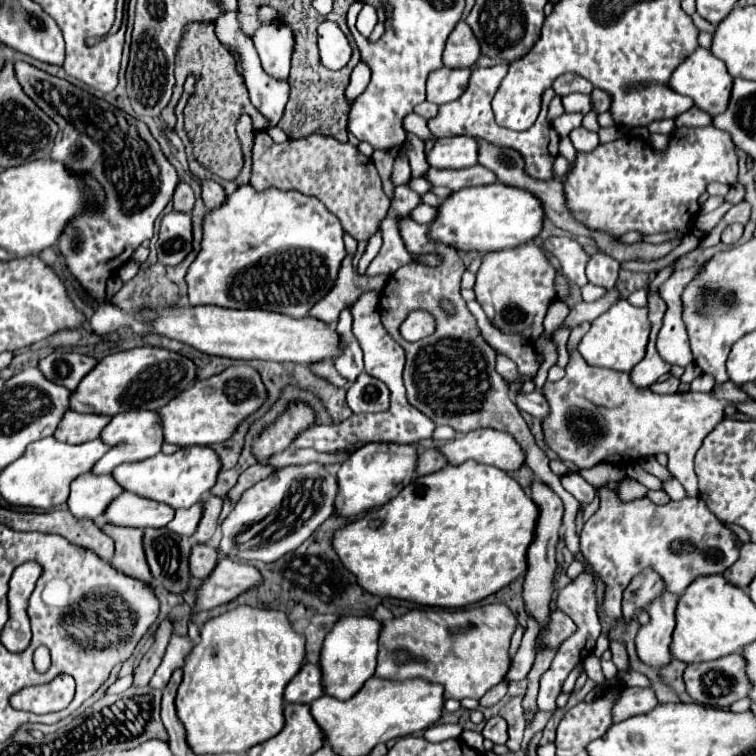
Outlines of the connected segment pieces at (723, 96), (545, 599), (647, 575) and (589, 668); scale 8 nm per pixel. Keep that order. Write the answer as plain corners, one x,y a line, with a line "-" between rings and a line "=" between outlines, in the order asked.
697,47
671,75
667,87
671,87
675,93
691,97
695,101
695,105
703,111
707,111
709,115
719,115
727,103
729,103
729,93
731,93
731,85
733,85
733,77
727,73
725,63
717,57
711,55
711,51
=
531,481
529,485
531,489
531,499
537,503
539,507
539,521
537,521
537,533
535,533
535,541
533,545
529,547
527,551
527,575
525,575
525,591
523,591
523,597
525,597
525,607
527,607
527,613
531,613
539,625
543,627
545,621
549,619
549,603
553,599
553,573
557,569
557,561
555,561
555,547
557,547
557,541
559,541
559,531
561,531
561,517
563,517
563,503
561,499
553,493
553,489
549,489
543,481
=
643,569
623,593
623,617
633,617
635,609
643,609
649,601
661,595
665,583
653,569
=
591,653
591,655
583,661
583,665
585,665
585,671
587,671
589,679
595,681
597,689
601,689
601,687
603,687
603,685
601,685
601,659
599,659
595,653

